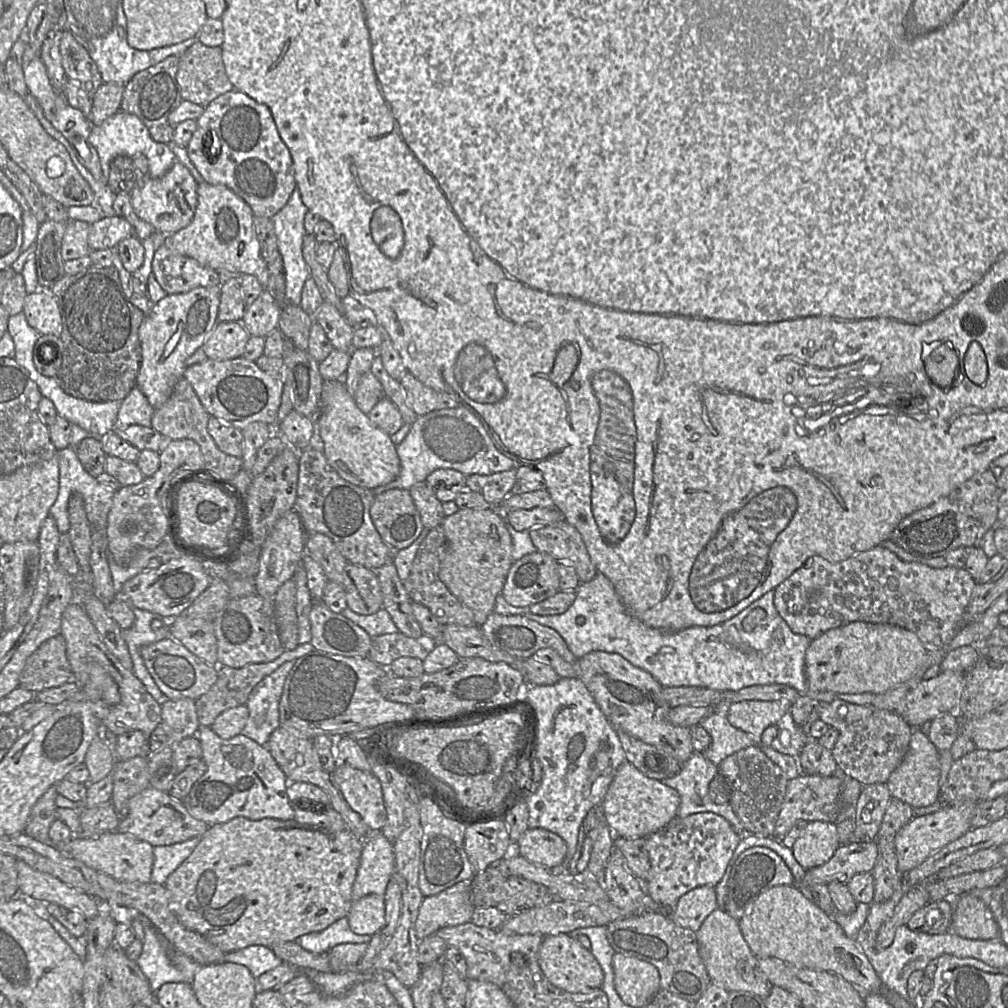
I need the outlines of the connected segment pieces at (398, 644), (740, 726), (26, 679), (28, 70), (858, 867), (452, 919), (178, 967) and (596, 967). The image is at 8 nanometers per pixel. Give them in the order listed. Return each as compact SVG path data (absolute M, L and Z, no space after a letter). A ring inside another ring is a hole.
M400 632L380 635L372 638L368 658L383 667L389 667L400 657L412 657L423 661L437 644L434 638L425 634L417 639Z
M786 699L741 701L730 705L727 719L734 728L759 739L764 730L777 725L790 712L791 706Z
M60 634L42 643L27 659L20 674L19 687L36 694L72 679L66 640Z
M28 43L23 54L22 66L28 91L36 99L45 118L72 144L79 162L91 173L94 179L104 182L99 155L95 147L89 142L92 125L80 110L69 105L63 93L58 93L52 87L46 67L40 57L40 50Z
M875 839L840 845L826 863L806 870L800 884L827 885L834 881L846 884L859 873L872 872L877 857L878 846Z
M460 881L434 896L425 897L416 920L418 939L423 940L443 927L470 922L474 908L469 881Z
M145 923L143 950L136 961L155 993L165 983L192 983L195 974L203 967L188 956L173 949L164 936L152 925Z
M567 933L544 937L538 951L538 963L546 978L567 992L588 993L602 986L604 973L597 959Z

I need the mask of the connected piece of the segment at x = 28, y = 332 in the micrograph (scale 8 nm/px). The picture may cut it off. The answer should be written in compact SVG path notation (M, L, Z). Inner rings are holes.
M24 312L9 316L7 332L14 342L14 360L24 367L28 373L36 371L41 375L33 363L33 349L37 339L42 334L27 323Z

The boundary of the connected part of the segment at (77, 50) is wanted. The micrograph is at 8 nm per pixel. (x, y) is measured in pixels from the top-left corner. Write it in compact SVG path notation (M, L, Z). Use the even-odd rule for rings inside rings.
M68 31L62 33L60 54L68 79L76 83L89 98L92 98L103 84L101 74L87 50Z

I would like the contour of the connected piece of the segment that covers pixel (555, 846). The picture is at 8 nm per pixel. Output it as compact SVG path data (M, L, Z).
M528 828L517 841L517 853L533 863L552 869L563 864L567 845L554 832L543 828Z

